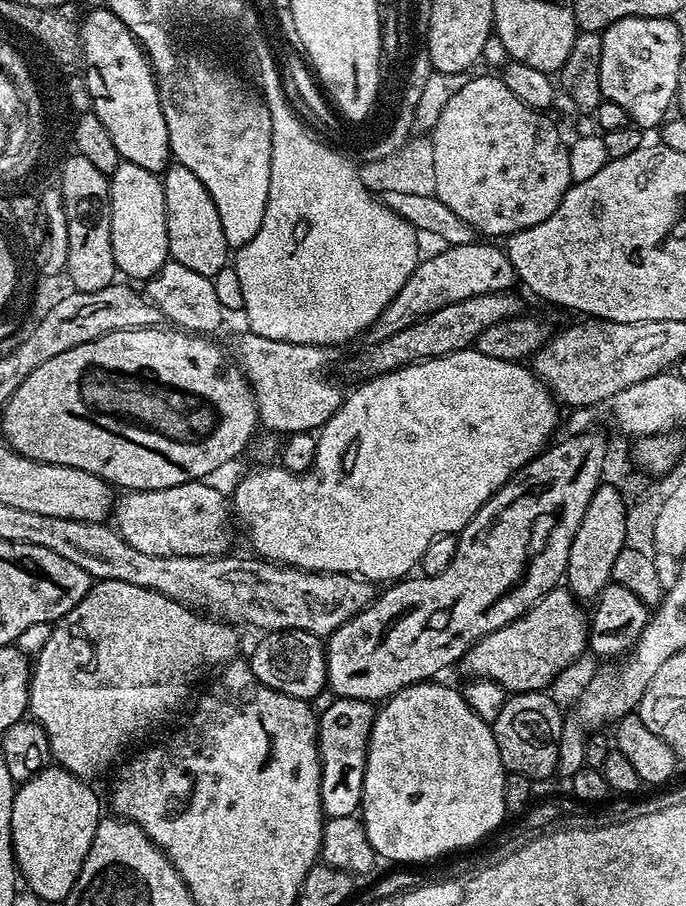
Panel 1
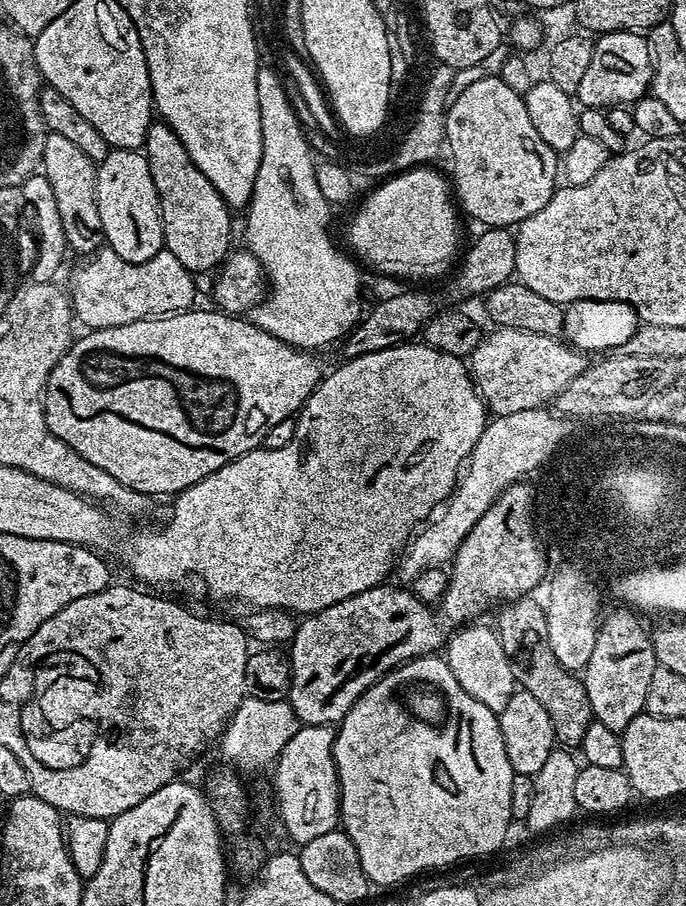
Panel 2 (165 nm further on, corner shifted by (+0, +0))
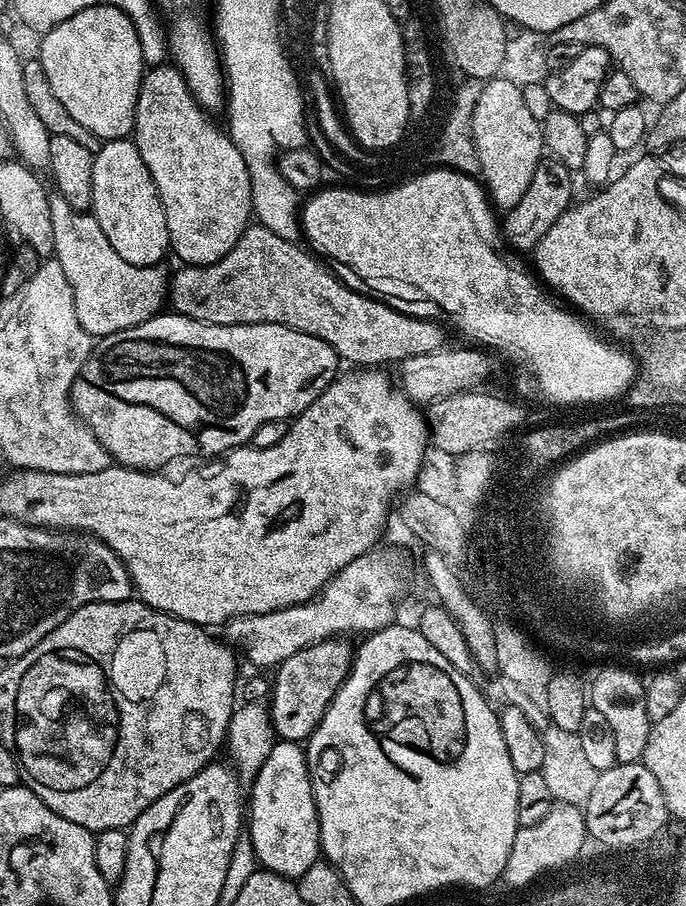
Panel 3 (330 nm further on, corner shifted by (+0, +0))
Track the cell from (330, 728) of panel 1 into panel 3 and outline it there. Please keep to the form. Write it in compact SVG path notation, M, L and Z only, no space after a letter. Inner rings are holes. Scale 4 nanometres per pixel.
M277 739L275 746L266 754L266 762L251 780L252 801L246 804L246 838L252 844L261 869L279 876L298 878L310 870L321 859L320 823L316 813L316 803L312 793L312 783L308 773L308 757L305 749L295 740Z

